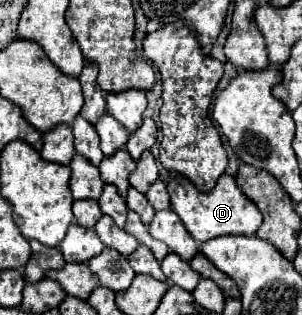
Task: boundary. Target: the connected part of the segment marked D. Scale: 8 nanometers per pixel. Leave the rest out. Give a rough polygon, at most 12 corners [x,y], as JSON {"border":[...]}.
{"border":[[172,175],[172,211],[198,243],[222,235],[256,235],[262,215],[220,175],[200,193]]}

